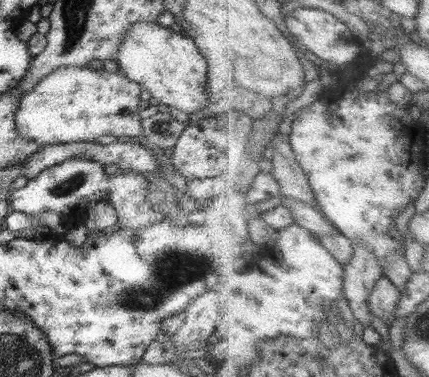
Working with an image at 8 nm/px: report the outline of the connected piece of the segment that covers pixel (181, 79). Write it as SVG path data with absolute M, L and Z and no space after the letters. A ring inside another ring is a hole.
M136 22L128 28L118 52L120 73L137 82L160 104L172 111L183 111L188 115L200 110L210 111L210 96L206 90L208 62L197 48L194 40L181 31L165 28L157 22Z

